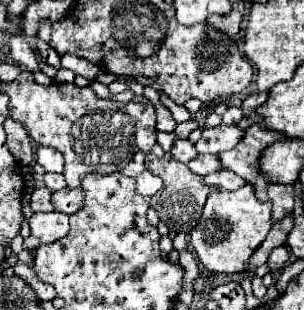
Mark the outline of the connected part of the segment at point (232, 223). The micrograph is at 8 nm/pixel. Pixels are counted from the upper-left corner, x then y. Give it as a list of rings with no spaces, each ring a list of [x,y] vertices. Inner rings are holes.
[[[251,185],[237,191],[213,191],[207,197],[201,223],[191,231],[191,245],[207,271],[243,273],[247,259],[267,237],[271,225],[271,203],[257,201]]]

